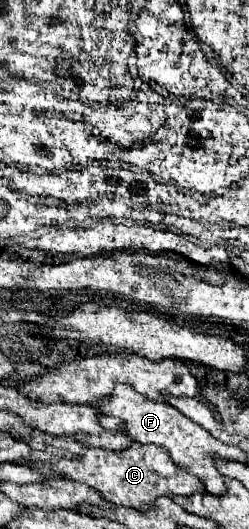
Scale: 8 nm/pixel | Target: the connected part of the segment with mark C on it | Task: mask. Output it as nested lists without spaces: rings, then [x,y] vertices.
[[[33,433],[33,435],[25,437],[23,441],[29,443],[33,449],[43,449],[43,445],[57,445],[75,455],[81,455],[83,457],[81,461],[53,459],[51,465],[69,479],[75,479],[85,485],[93,485],[93,489],[97,489],[107,501],[111,501],[115,505],[149,511],[149,509],[153,509],[155,501],[163,495],[191,497],[195,493],[205,491],[205,485],[199,481],[197,475],[189,473],[181,465],[173,465],[173,461],[169,461],[169,455],[157,445],[133,443],[129,449],[115,453],[115,451],[107,451],[107,449],[95,449],[95,447],[81,445],[73,437],[57,437],[57,435],[45,435],[45,433]]]

